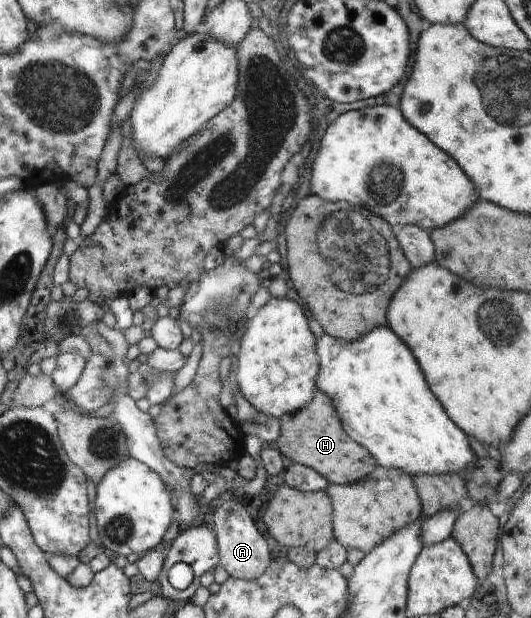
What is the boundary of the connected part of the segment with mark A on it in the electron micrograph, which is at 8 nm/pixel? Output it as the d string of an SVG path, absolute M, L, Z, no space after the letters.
M227 500L218 506L214 512L212 531L218 546L219 564L231 577L246 581L257 580L269 568L271 552L267 548L267 542L255 528L245 506L239 504L239 500Z

